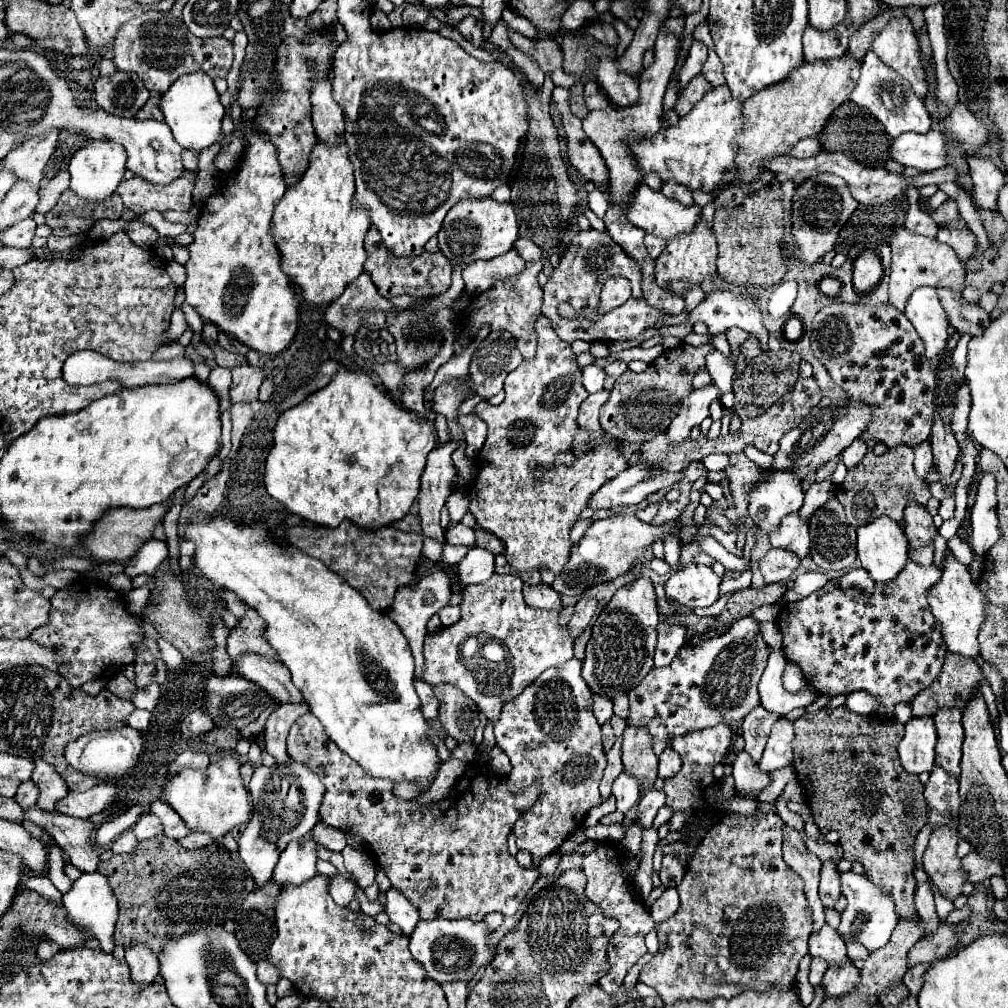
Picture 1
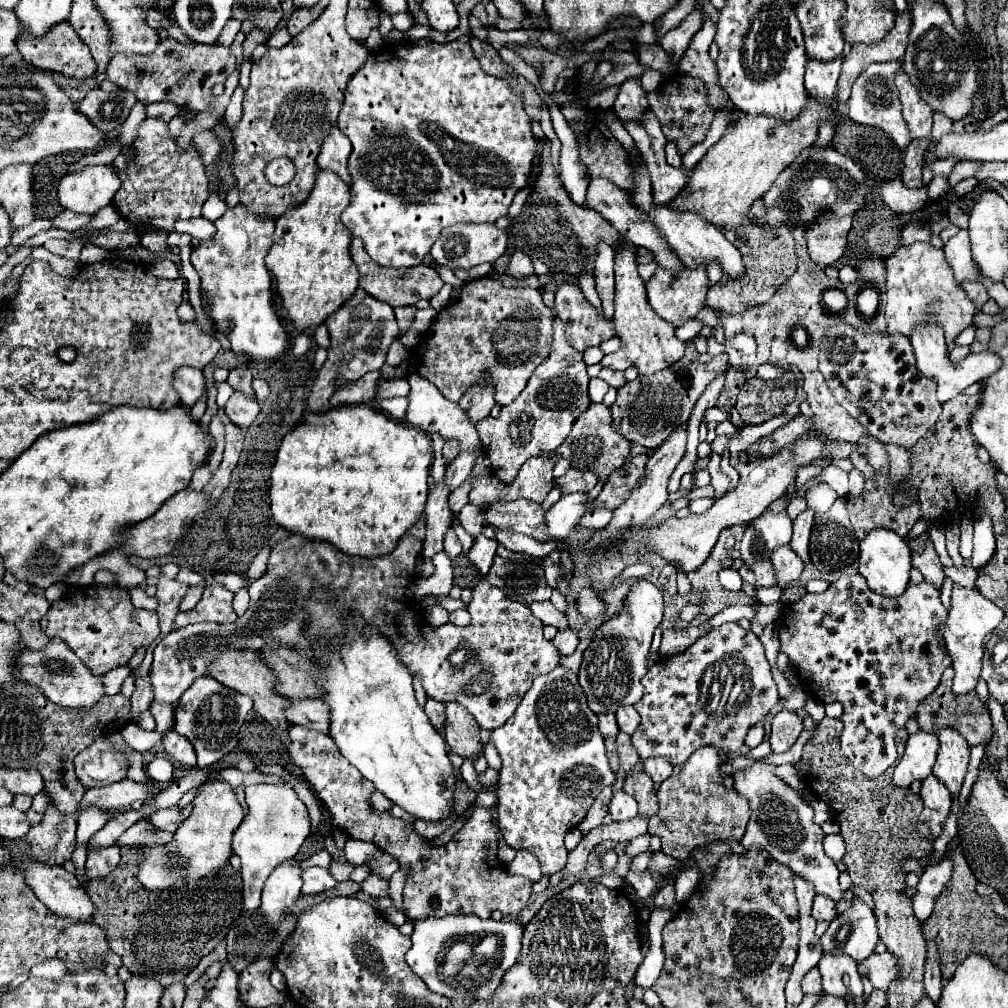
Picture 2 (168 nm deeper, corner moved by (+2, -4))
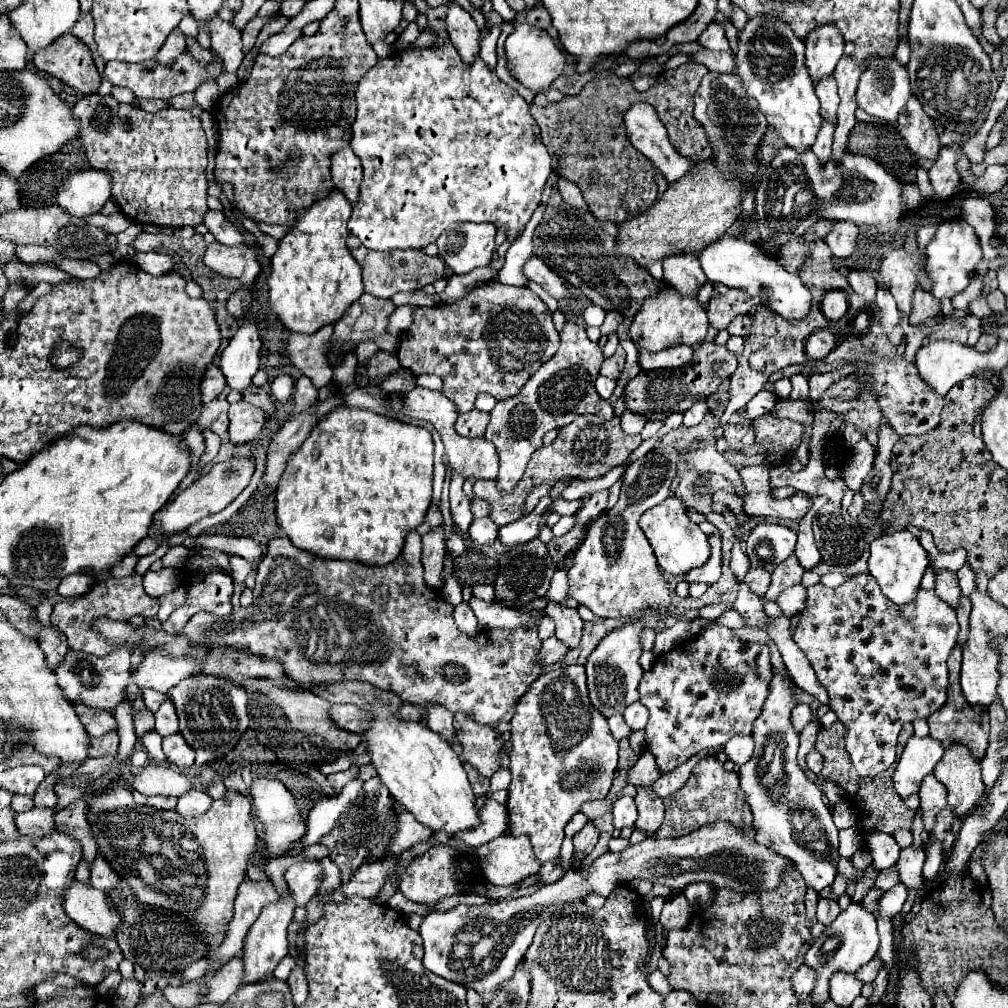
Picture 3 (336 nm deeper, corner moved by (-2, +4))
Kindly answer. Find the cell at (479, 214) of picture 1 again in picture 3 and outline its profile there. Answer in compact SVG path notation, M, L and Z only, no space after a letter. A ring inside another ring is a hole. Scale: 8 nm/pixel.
M454 223L436 241L438 257L454 273L486 267L496 247L496 231L498 229L490 223Z

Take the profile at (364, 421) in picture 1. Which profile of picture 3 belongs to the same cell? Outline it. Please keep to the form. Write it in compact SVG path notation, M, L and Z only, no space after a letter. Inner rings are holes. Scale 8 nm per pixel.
M342 405L334 411L330 411L328 415L324 415L316 423L316 427L310 431L308 439L294 453L290 453L290 459L286 463L286 469L282 473L282 479L280 479L280 485L278 485L278 491L276 491L276 519L278 519L278 525L282 527L284 535L290 537L290 541L294 545L298 545L298 549L310 551L318 557L350 559L350 561L362 561L366 565L386 565L386 563L394 561L396 555L402 551L406 533L410 529L416 529L424 521L424 515L426 515L428 505L432 501L432 463L434 463L434 441L432 441L432 433L426 427L400 423L400 421L384 417L376 411Z

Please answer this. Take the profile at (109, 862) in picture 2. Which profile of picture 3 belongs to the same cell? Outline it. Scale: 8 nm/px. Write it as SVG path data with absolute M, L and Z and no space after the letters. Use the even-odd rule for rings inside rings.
M98 853L90 867L90 883L102 891L108 891L116 887L118 881L120 881L118 873L110 865L106 865L106 859L102 859L102 855Z

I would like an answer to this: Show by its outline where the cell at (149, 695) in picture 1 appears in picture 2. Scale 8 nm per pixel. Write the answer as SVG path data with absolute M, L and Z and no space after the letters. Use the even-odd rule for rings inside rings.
M152 703L150 707L154 719L156 719L156 729L160 735L164 735L168 729L174 725L174 707L166 703Z

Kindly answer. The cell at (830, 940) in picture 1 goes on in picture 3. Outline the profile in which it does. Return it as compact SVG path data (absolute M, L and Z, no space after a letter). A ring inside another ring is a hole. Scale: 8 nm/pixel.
M836 971L830 977L830 999L840 1007L850 1007L850 1003L860 995L862 987L864 983L858 981L854 973Z

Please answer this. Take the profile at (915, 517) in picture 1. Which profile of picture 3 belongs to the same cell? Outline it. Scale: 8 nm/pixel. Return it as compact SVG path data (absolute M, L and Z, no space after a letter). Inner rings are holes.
M940 569L936 573L936 589L938 597L942 601L946 601L950 607L956 607L958 599L960 599L960 587L958 587L958 579L956 579L956 573L948 571L948 569Z

